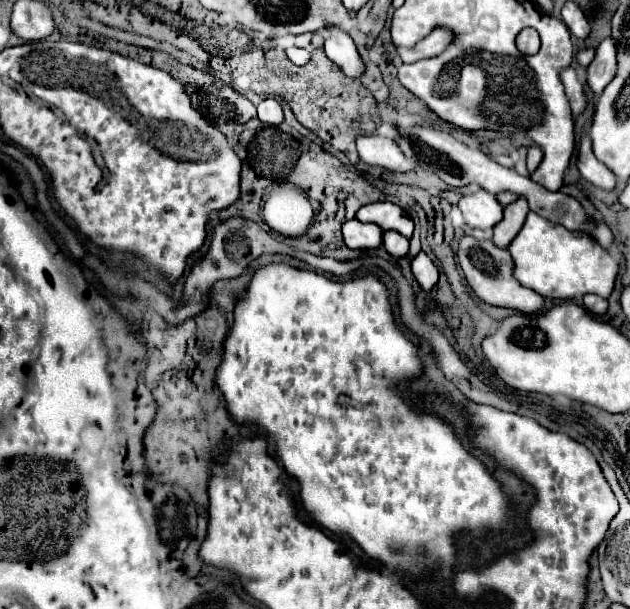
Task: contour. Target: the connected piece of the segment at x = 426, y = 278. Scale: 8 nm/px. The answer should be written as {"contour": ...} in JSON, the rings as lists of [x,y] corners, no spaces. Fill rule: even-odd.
{"contour":[[[421,251],[413,261],[411,261],[411,269],[413,269],[413,277],[419,283],[419,287],[423,291],[431,291],[437,285],[439,279],[439,271],[433,265],[433,261]]]}

